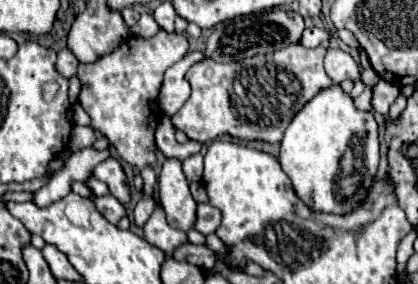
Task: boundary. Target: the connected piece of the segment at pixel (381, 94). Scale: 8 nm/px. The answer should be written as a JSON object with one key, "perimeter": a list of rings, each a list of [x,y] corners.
{"perimeter":[[[379,80],[375,86],[373,86],[373,98],[371,98],[371,106],[373,110],[381,112],[383,116],[387,116],[389,112],[389,106],[391,102],[397,98],[399,94],[399,86],[387,82],[387,80]]]}

